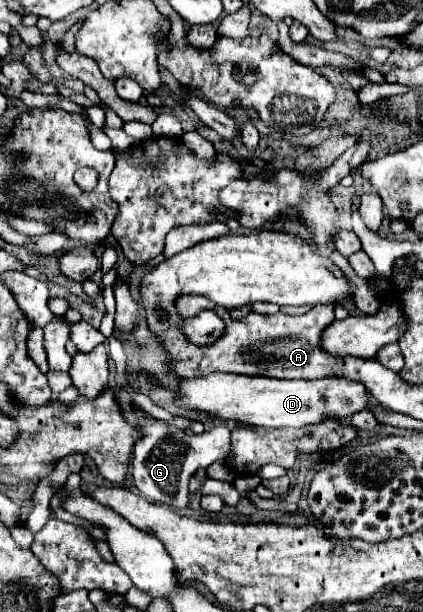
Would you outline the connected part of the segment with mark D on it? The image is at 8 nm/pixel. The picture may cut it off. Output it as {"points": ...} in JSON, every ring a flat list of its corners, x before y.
{"points":[[214,372,204,378,196,380,182,380,180,388,182,398,178,404,188,412,210,412,224,420,238,420,256,426,270,426,270,428,302,428,308,424,320,424,324,420,344,420,356,412,368,410,368,394,362,384,350,382,344,378,320,378,320,380,276,380,266,376,236,376,236,374,222,374]]}

